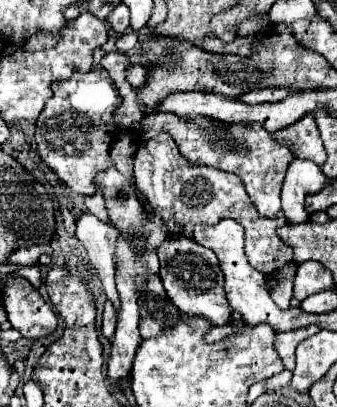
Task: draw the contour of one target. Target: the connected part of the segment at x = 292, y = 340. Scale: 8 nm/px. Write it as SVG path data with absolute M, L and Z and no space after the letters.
M310 325L308 329L304 327L304 329L292 329L292 331L284 331L284 333L278 333L276 335L276 341L274 341L274 345L276 345L276 351L280 353L280 359L284 361L284 367L286 369L294 369L294 361L296 361L296 355L294 355L294 351L296 351L296 345L300 343L300 341L304 341L304 339L308 339L310 335L316 335L320 331L320 327L318 325Z

